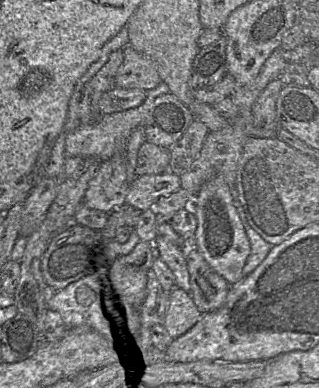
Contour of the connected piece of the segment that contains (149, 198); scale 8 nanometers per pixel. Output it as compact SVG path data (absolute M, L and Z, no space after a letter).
M169 170L141 175L129 184L125 203L143 212L156 204L160 197L169 196L180 188L180 175Z

